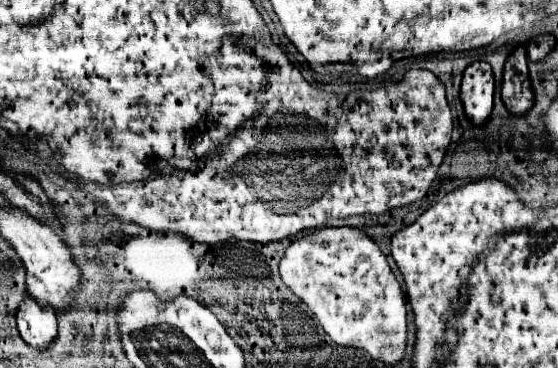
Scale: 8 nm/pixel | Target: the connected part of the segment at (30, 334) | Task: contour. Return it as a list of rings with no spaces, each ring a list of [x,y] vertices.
[[[26,294],[16,310],[20,336],[36,348],[46,348],[56,338],[56,314],[52,306],[42,306],[32,294]]]

